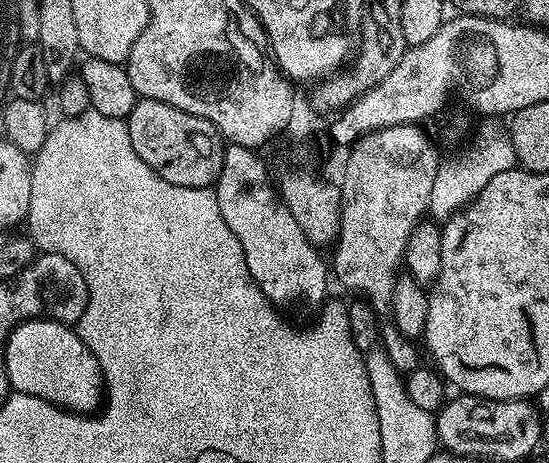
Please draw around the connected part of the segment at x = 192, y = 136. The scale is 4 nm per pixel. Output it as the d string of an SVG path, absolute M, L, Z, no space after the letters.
M148 97L136 100L133 111L125 118L133 151L161 179L177 187L211 189L221 175L225 138L209 119L181 111L169 103Z

